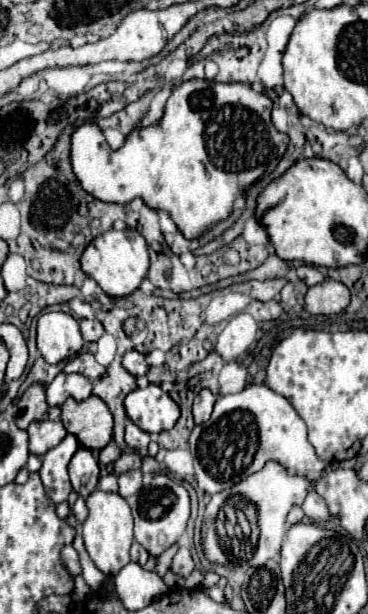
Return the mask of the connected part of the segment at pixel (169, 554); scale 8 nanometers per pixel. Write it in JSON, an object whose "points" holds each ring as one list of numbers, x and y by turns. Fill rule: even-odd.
{"points":[[175,544,175,546,171,546,171,548,167,548,161,556,159,556,159,562,157,562,157,568,155,568,155,572,159,572,161,576,171,568,171,560,173,560,173,556,175,556,175,552,177,552,177,548,179,548,179,544]]}

